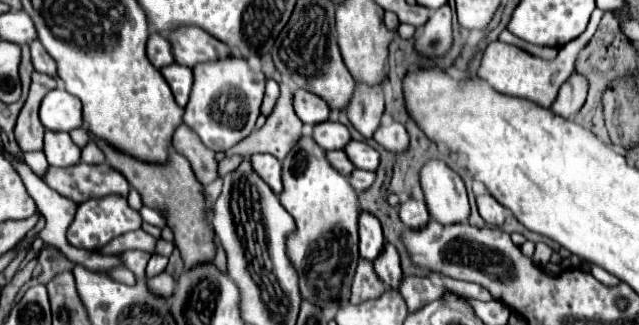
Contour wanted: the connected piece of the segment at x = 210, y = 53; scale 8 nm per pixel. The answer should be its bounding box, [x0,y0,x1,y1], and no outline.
[169,28,231,68]

